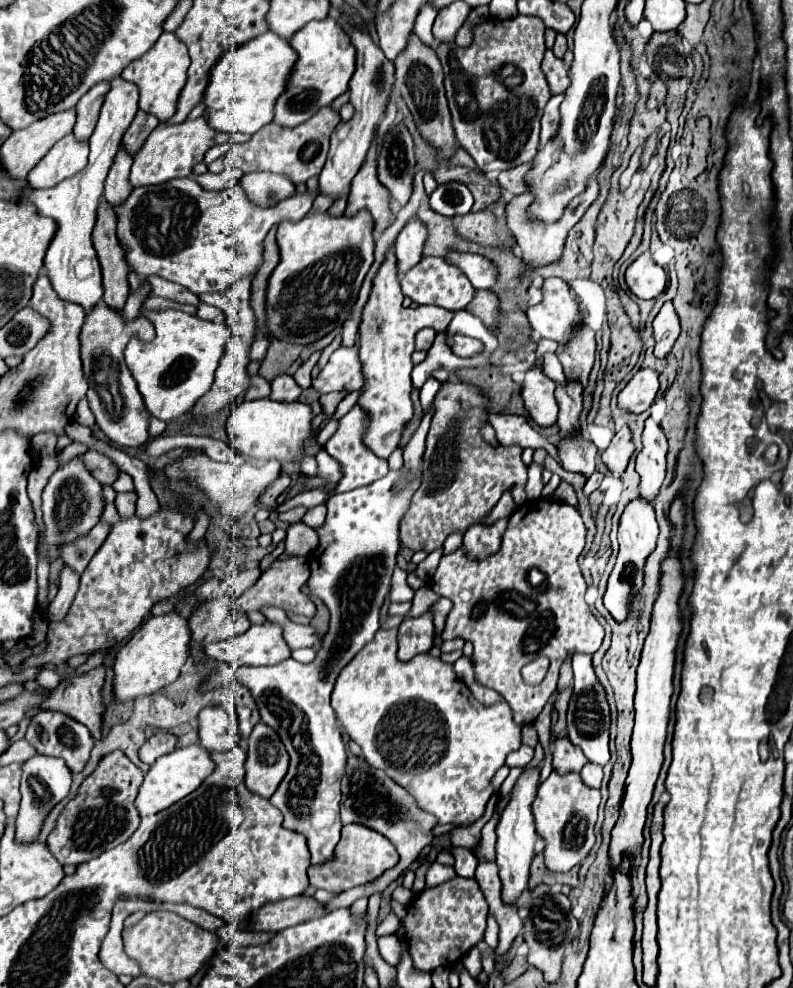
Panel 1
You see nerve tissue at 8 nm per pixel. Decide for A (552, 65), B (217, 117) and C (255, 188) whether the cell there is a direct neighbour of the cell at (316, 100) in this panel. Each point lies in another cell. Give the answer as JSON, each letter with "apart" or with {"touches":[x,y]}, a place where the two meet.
{"A":"apart","B":{"touches":[286,79]},"C":"apart"}

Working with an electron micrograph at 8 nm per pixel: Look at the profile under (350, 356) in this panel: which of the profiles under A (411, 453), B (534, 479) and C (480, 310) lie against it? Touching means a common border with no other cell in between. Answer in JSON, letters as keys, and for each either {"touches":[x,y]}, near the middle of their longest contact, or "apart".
{"A":"apart","B":"apart","C":"apart"}

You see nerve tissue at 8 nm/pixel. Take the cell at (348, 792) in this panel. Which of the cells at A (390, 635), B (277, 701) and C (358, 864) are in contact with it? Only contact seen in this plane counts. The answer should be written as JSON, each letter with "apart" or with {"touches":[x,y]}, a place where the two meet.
{"A":{"touches":[400,786]},"B":{"touches":[340,791]},"C":{"touches":[387,839]}}

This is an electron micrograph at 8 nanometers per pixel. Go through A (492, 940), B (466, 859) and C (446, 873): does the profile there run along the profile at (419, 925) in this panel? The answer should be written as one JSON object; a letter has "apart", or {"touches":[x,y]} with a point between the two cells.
{"A":{"touches":[485,929]},"B":{"touches":[465,877]},"C":{"touches":[441,883]}}

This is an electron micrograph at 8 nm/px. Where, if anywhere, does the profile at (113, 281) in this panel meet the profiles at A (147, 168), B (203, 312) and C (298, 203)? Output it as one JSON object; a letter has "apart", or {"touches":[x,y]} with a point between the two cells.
{"A":"apart","B":"apart","C":{"touches":[118,237]}}

